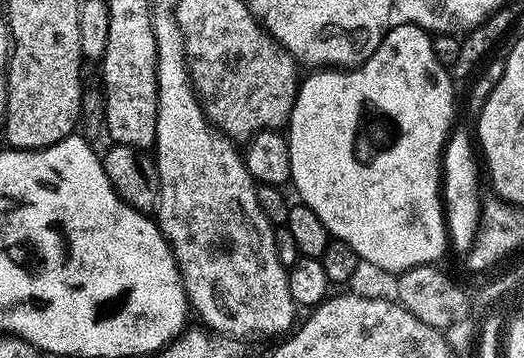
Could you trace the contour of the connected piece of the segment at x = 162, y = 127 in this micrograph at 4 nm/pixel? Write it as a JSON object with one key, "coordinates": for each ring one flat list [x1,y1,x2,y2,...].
{"coordinates":[[154,16,153,30,157,44,155,160,159,175,155,220,169,248,173,250,173,258,181,273,181,282,192,312,198,313,212,332,233,339,245,337,248,333,263,333,267,337,273,337,276,333,288,334,298,320,299,306,291,299,289,270,283,263,279,263,279,255,275,255,275,227,259,207,258,182,247,171,238,146,224,133,215,131,201,110,193,82,189,79,183,35,177,26,176,16]]}

